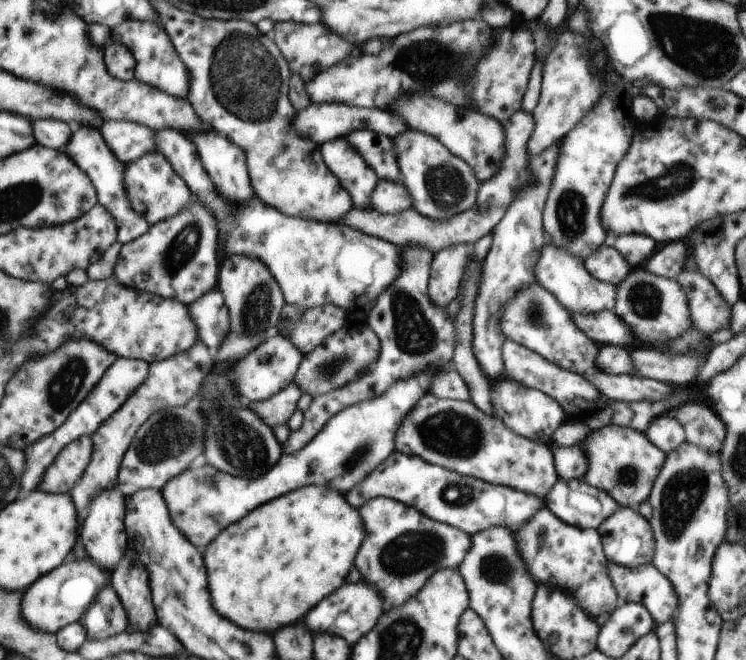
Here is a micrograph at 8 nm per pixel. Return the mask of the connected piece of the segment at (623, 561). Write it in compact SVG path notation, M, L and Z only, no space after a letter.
M619 506L612 516L604 520L597 531L600 533L603 551L609 562L633 569L653 562L654 544L656 544L653 530L649 520L636 510Z

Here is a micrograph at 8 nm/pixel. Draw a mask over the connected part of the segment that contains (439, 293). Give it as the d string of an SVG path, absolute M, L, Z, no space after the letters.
M454 244L437 252L430 270L430 300L434 306L444 308L456 298L460 278L468 268L468 262L473 257L472 246Z

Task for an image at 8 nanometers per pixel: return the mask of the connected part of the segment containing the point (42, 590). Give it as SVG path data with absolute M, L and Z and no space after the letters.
M91 557L67 560L68 564L62 563L56 568L56 572L48 572L48 576L44 576L40 584L36 584L36 588L28 588L22 600L22 616L26 618L26 622L48 634L56 634L68 624L82 620L88 608L94 604L100 588L111 582L112 574L96 565Z

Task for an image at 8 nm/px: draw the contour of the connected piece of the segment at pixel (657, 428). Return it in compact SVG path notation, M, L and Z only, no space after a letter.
M674 413L657 416L650 422L645 435L648 440L666 454L675 451L685 441L684 428Z

